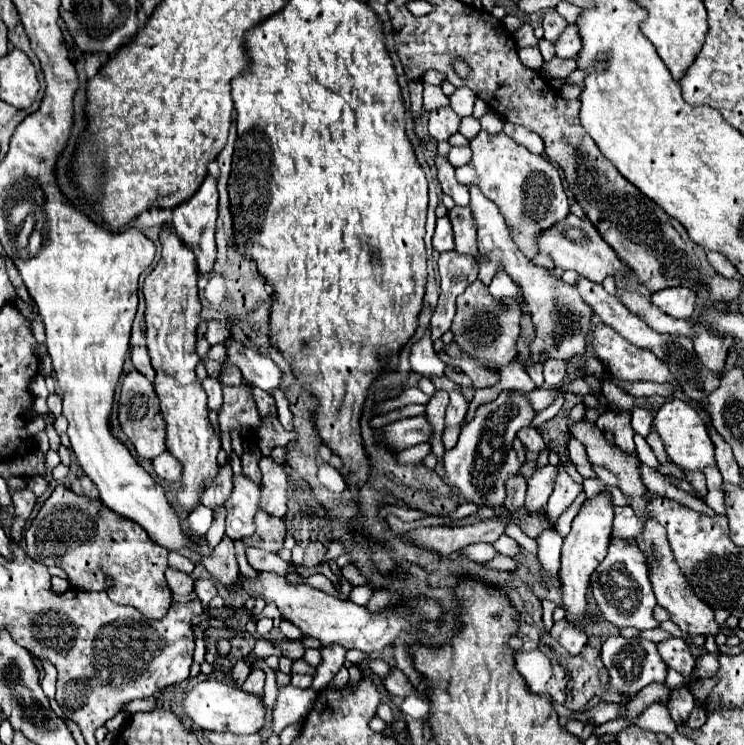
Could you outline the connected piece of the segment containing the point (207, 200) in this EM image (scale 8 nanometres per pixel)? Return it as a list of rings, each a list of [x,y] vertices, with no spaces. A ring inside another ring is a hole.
[[[206,175],[204,183],[194,193],[194,197],[190,197],[188,201],[184,201],[182,205],[172,209],[172,217],[174,217],[172,225],[178,233],[178,237],[194,249],[194,255],[196,255],[197,264],[202,275],[208,275],[214,267],[214,261],[216,261],[216,243],[214,243],[216,211],[218,211],[218,191],[216,191],[216,181],[212,179],[212,175]]]

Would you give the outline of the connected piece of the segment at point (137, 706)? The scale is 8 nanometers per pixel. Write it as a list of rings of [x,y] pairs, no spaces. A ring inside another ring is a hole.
[[[150,697],[148,699],[136,699],[131,701],[128,704],[125,704],[121,707],[120,711],[129,713],[133,715],[137,712],[146,712],[146,711],[152,711],[155,708],[156,702],[154,697]]]

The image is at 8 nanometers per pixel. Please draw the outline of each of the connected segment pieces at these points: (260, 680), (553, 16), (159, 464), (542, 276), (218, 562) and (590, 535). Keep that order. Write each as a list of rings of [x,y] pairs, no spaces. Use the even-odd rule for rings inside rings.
[[[256,669],[248,675],[248,679],[242,683],[242,691],[248,691],[252,695],[260,695],[262,697],[262,691],[264,689],[264,671]]]
[[[554,9],[552,11],[546,11],[544,21],[542,21],[544,39],[548,39],[548,41],[554,43],[554,39],[558,39],[558,33],[562,33],[566,25],[568,25],[568,21],[558,11],[554,11]]]
[[[168,451],[160,453],[158,457],[154,457],[154,459],[152,459],[152,465],[154,465],[154,471],[156,471],[156,475],[158,475],[160,479],[170,481],[170,483],[180,481],[182,465],[180,465]]]
[[[468,185],[468,191],[470,191],[470,209],[472,209],[474,225],[478,229],[478,249],[482,255],[490,259],[488,265],[480,265],[480,281],[490,285],[498,263],[502,263],[508,275],[512,277],[512,281],[522,291],[522,299],[520,299],[522,309],[532,313],[536,339],[534,343],[530,343],[532,357],[526,363],[530,361],[542,363],[542,353],[546,353],[552,359],[572,359],[576,355],[584,355],[586,335],[590,333],[590,327],[592,327],[590,323],[592,309],[582,301],[582,297],[578,297],[578,293],[568,283],[564,283],[562,279],[556,279],[542,267],[532,265],[528,257],[520,253],[520,249],[512,241],[512,235],[504,223],[500,209],[488,197],[484,197],[476,185]]]
[[[224,535],[210,557],[201,558],[187,548],[181,548],[178,552],[193,563],[202,561],[204,567],[222,583],[222,587],[226,587],[228,593],[234,593],[234,585],[238,581],[238,561],[234,555],[234,541],[230,537]]]
[[[602,493],[594,499],[586,499],[580,513],[572,521],[572,531],[564,537],[562,547],[562,567],[560,567],[560,583],[562,583],[562,607],[566,609],[566,621],[578,627],[584,613],[586,613],[586,591],[594,569],[604,561],[606,549],[610,545],[610,531],[612,531],[612,499],[610,493]]]

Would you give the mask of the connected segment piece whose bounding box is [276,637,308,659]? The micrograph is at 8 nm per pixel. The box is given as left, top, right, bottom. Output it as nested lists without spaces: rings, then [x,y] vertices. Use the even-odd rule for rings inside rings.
[[[302,637],[298,641],[282,641],[282,643],[276,643],[276,645],[282,647],[282,655],[286,655],[290,659],[300,659],[304,655],[304,651],[306,651],[304,639],[308,639],[308,637]]]

